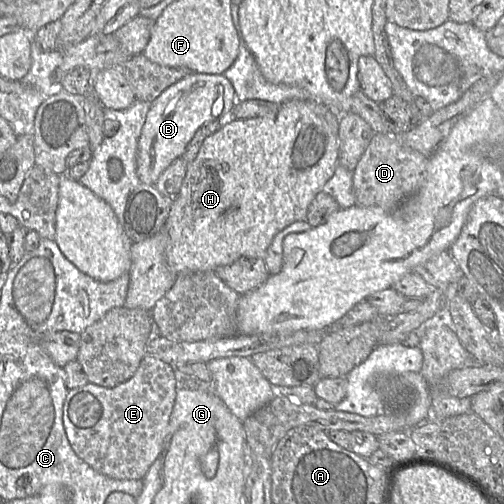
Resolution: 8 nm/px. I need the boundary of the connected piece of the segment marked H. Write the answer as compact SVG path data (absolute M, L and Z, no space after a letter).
M292 99L279 105L275 113L251 119L229 117L219 130L205 138L195 159L188 163L186 175L177 198L172 202L164 229L169 236L166 247L166 260L176 273L215 271L219 266L229 265L240 258L265 258L267 249L275 235L296 221L306 219L307 209L316 194L322 191L324 184L333 176L338 165L340 143L323 117L327 106L320 102Z

